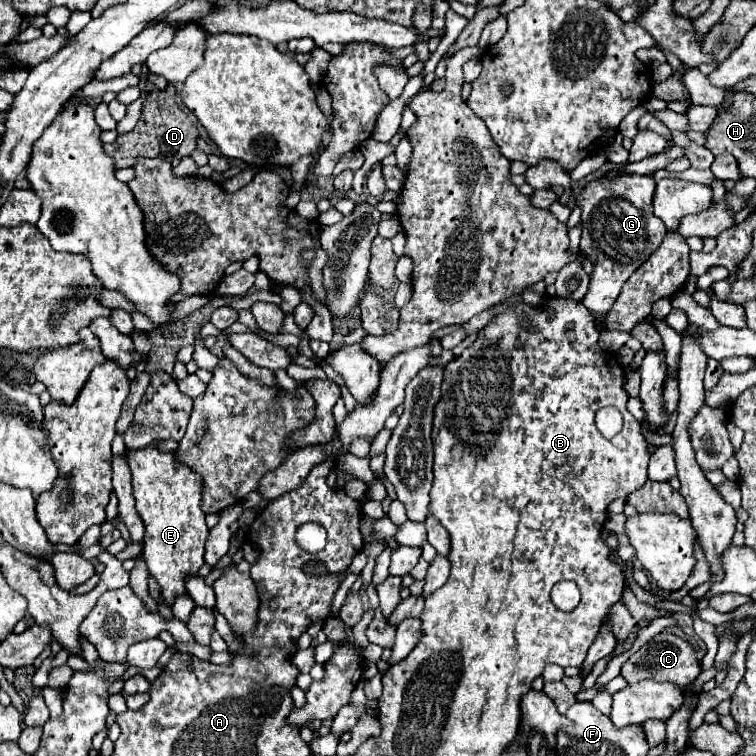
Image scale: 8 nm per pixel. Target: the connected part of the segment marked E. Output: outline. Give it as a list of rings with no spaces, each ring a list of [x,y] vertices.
[[[157,441],[151,445],[137,449],[137,451],[127,451],[127,463],[133,475],[133,497],[137,501],[137,513],[141,515],[145,523],[145,539],[143,539],[143,559],[149,567],[149,573],[157,579],[161,585],[161,601],[167,605],[173,605],[175,597],[185,595],[185,577],[195,575],[199,567],[205,563],[203,561],[203,545],[209,533],[209,527],[205,525],[205,513],[201,511],[201,491],[203,483],[201,477],[187,465],[179,463],[175,459],[175,453],[161,451],[157,447]]]

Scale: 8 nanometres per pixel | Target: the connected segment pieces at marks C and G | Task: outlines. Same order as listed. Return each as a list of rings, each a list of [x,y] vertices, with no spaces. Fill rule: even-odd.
[[[659,633],[651,641],[647,641],[637,653],[633,653],[621,667],[621,677],[627,683],[639,683],[643,679],[653,679],[653,681],[669,681],[675,683],[677,687],[685,689],[687,685],[693,683],[693,679],[701,673],[699,659],[695,655],[695,649],[681,637],[673,633]]]
[[[653,173],[599,177],[589,181],[575,201],[581,209],[583,229],[579,249],[593,263],[589,291],[581,303],[593,313],[599,331],[605,329],[603,315],[613,307],[623,283],[641,263],[645,263],[651,257],[651,253],[661,245],[667,233],[661,219],[653,215],[653,191]]]

